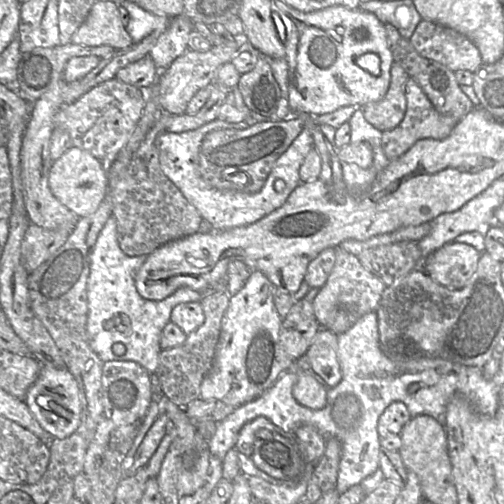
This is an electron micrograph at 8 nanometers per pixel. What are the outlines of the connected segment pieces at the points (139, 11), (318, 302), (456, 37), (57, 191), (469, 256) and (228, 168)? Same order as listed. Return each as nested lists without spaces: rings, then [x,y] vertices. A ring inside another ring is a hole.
[[[123,1],[117,5],[125,8],[129,13],[126,31],[134,44],[141,42],[154,31],[165,31],[171,21],[164,16],[157,16],[145,11],[134,2]]]
[[[340,245],[335,250],[335,263],[325,284],[312,301],[315,318],[320,329],[341,335],[352,328],[363,316],[374,313],[386,287],[360,264],[358,258]]]
[[[420,20],[409,42],[421,57],[438,62],[454,73],[458,71],[474,73],[481,65],[485,65],[477,47],[468,38],[450,28],[429,21]]]
[[[74,147],[52,162],[48,183],[54,197],[78,219],[94,213],[108,193],[107,170],[87,151]]]
[[[452,241],[425,259],[425,272],[437,285],[459,291],[475,274],[480,255],[469,245]]]
[[[297,114],[296,118],[277,122],[257,122],[248,128],[221,129],[209,132],[203,139],[198,158],[202,179],[221,191],[248,194],[259,192],[264,186],[277,159],[283,155],[304,129],[305,120],[315,117]]]

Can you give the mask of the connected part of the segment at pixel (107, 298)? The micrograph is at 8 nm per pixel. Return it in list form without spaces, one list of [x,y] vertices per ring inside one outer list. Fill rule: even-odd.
[[[111,215],[88,255],[86,333],[90,348],[103,363],[134,362],[152,375],[162,351],[161,333],[170,321],[172,309],[179,304],[200,302],[203,293],[184,288],[161,301],[143,299],[135,287],[135,276],[146,257],[128,257],[121,251],[117,241],[117,222]],[[116,343],[125,345],[126,351],[121,356],[113,353],[112,347]]]

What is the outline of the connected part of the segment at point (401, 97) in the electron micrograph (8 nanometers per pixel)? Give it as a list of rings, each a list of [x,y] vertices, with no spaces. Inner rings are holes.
[[[397,64],[390,70],[390,83],[384,98],[363,107],[364,119],[381,132],[396,128],[405,115],[405,87],[409,76]]]

